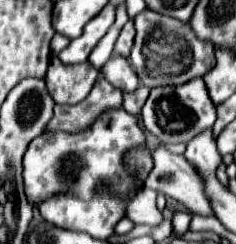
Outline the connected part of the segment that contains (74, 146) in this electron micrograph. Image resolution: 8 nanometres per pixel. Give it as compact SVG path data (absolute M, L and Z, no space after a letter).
M125 108L99 114L89 128L75 134L43 132L29 144L23 156L25 196L33 206L39 206L53 194L73 194L81 200L89 200L97 194L99 186L107 186L111 194L129 204L139 188L139 168L131 168L125 162L125 154L135 148L147 148L145 130L139 126L139 118Z

